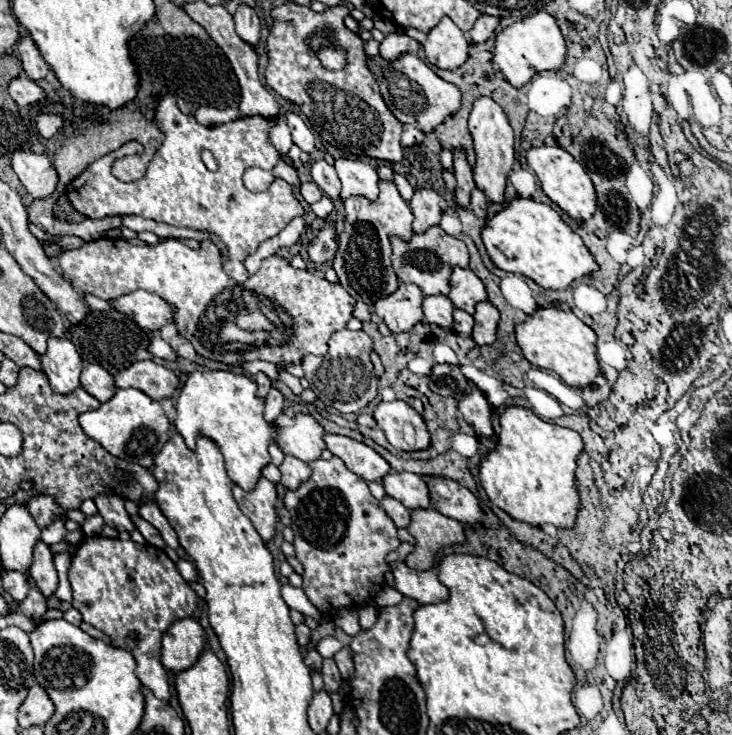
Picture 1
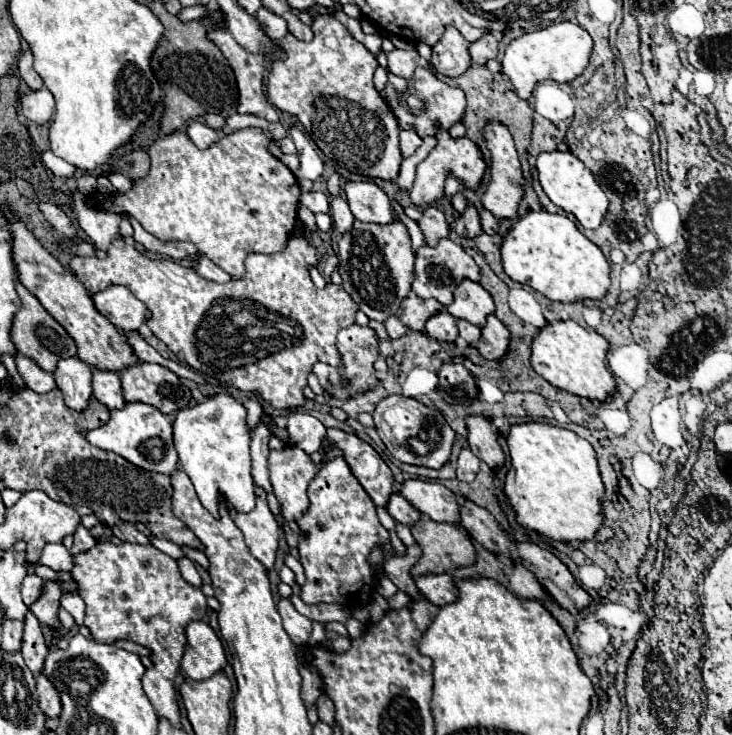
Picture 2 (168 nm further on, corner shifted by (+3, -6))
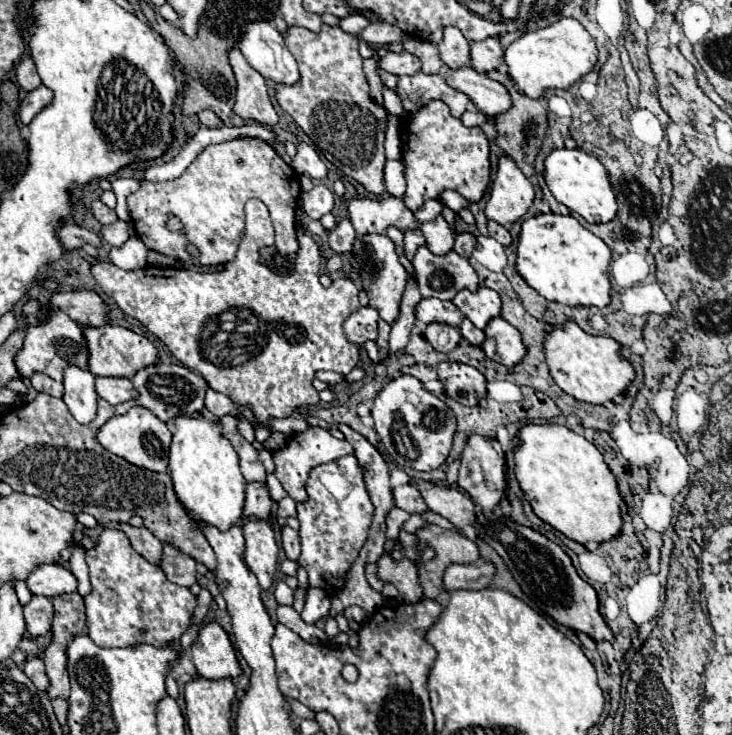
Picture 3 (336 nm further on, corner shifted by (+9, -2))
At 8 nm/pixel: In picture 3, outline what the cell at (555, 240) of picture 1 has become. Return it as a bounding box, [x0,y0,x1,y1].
[517,215,611,307]

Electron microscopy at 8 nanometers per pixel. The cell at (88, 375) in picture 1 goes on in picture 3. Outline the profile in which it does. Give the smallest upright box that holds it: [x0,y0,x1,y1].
[95,377,139,405]

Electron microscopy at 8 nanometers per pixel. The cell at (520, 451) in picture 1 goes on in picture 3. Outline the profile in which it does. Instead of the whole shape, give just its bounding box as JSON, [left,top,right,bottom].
[515,423,623,545]

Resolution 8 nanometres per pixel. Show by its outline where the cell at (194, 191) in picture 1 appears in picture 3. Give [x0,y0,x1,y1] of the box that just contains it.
[127,139,299,271]

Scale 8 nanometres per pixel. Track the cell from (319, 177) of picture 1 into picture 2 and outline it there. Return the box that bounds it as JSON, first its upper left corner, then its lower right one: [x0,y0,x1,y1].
[329,195,353,233]

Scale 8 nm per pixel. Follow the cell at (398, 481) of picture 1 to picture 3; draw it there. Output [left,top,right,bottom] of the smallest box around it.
[423,485,477,529]

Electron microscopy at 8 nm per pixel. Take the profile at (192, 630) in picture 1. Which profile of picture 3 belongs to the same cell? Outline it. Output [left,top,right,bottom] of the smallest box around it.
[191,623,243,679]

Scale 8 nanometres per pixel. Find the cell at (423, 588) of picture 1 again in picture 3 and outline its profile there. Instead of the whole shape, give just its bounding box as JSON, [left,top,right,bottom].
[443,561,495,591]

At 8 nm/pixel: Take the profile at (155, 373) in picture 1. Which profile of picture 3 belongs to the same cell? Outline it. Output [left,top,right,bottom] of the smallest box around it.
[115,363,209,423]

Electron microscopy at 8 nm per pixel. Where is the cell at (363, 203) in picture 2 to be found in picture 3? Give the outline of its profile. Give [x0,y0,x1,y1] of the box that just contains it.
[349,197,419,235]

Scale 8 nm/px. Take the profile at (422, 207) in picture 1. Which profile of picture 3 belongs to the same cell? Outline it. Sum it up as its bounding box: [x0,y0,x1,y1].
[421,215,455,255]

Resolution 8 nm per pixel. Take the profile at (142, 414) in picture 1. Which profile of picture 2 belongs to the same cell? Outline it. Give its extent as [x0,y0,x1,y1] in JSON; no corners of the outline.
[85,403,177,475]

